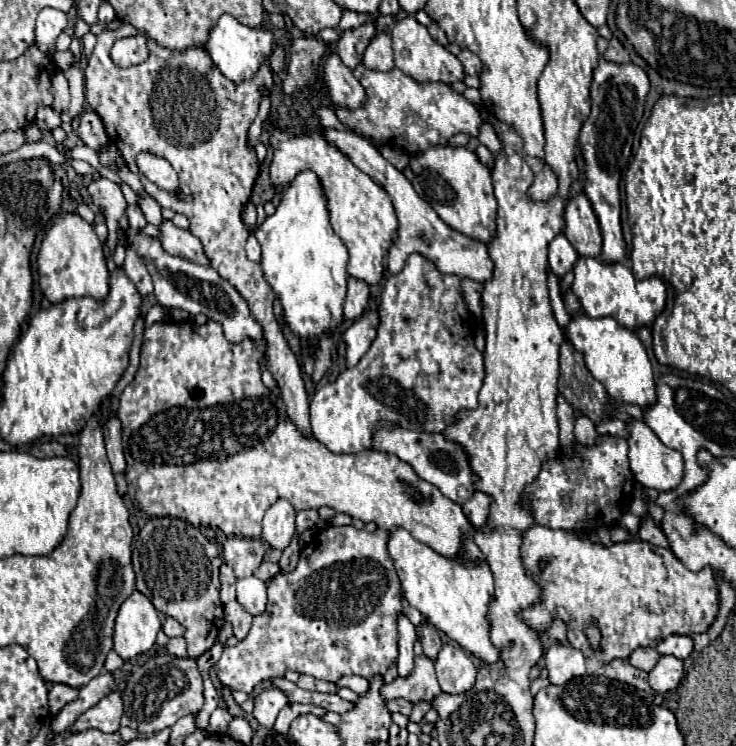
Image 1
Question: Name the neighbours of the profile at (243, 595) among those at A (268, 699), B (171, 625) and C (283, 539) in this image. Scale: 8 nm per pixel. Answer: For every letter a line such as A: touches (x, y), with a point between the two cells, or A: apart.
A: apart
B: apart
C: apart

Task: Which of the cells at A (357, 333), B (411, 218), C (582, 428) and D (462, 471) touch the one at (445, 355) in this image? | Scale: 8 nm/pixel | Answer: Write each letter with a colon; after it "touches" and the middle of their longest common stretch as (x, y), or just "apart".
A: touches (372, 340)
B: touches (429, 262)
C: apart
D: touches (404, 429)

